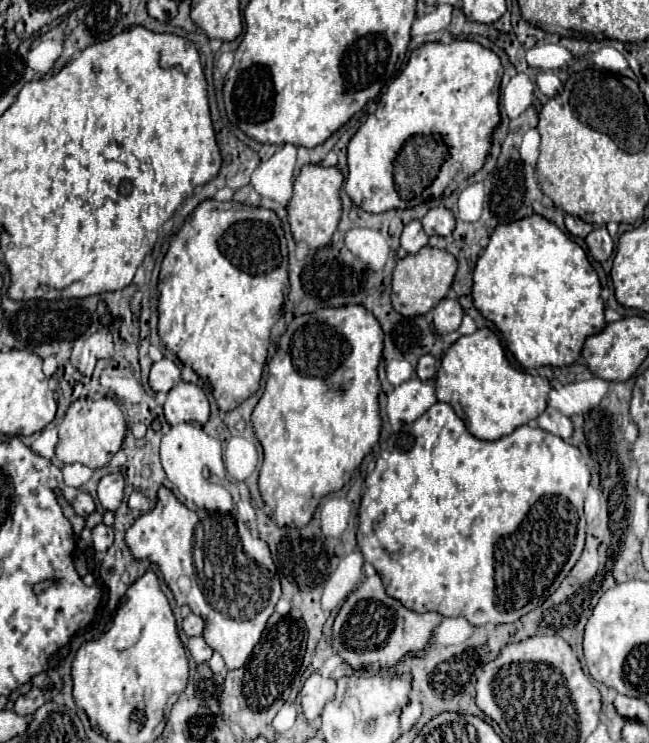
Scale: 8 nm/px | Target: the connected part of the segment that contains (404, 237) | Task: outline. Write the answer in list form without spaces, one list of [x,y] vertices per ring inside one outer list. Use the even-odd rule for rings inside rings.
[[[409,222],[401,234],[401,248],[407,254],[417,254],[421,248],[425,248],[429,242],[427,234],[421,228],[421,222]]]

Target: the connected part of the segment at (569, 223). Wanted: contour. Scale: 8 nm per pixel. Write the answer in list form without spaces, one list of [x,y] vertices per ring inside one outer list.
[[[565,216],[565,228],[573,234],[573,236],[577,236],[577,238],[585,238],[589,232],[593,232],[595,230],[595,226],[593,224],[587,224],[587,222],[583,222],[581,218],[573,218],[573,216]]]

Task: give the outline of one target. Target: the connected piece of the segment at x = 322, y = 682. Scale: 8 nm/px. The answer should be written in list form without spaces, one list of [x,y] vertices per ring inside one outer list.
[[[313,672],[301,690],[301,706],[309,722],[315,722],[323,710],[323,706],[335,696],[335,680],[325,678],[319,672]]]

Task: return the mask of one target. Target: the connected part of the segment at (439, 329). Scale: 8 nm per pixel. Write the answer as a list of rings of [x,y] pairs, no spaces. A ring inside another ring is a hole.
[[[445,298],[439,302],[439,306],[433,310],[433,328],[439,336],[443,334],[449,334],[449,332],[455,332],[461,324],[461,318],[463,318],[463,308],[457,300],[451,300],[451,298]]]

